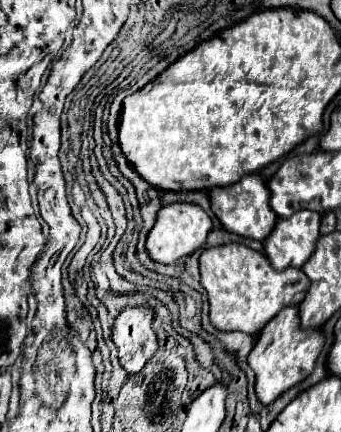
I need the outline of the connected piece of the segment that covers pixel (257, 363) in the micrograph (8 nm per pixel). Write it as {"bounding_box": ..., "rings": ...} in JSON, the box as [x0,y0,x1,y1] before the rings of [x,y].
{"bounding_box":[247,307,325,405],"rings":[[[285,307],[263,327],[263,331],[257,337],[257,343],[247,357],[249,367],[255,373],[255,393],[257,399],[267,405],[273,403],[283,391],[291,389],[293,385],[301,383],[315,367],[315,361],[323,349],[325,337],[319,329],[301,329],[299,327],[299,315],[297,307]]]}

